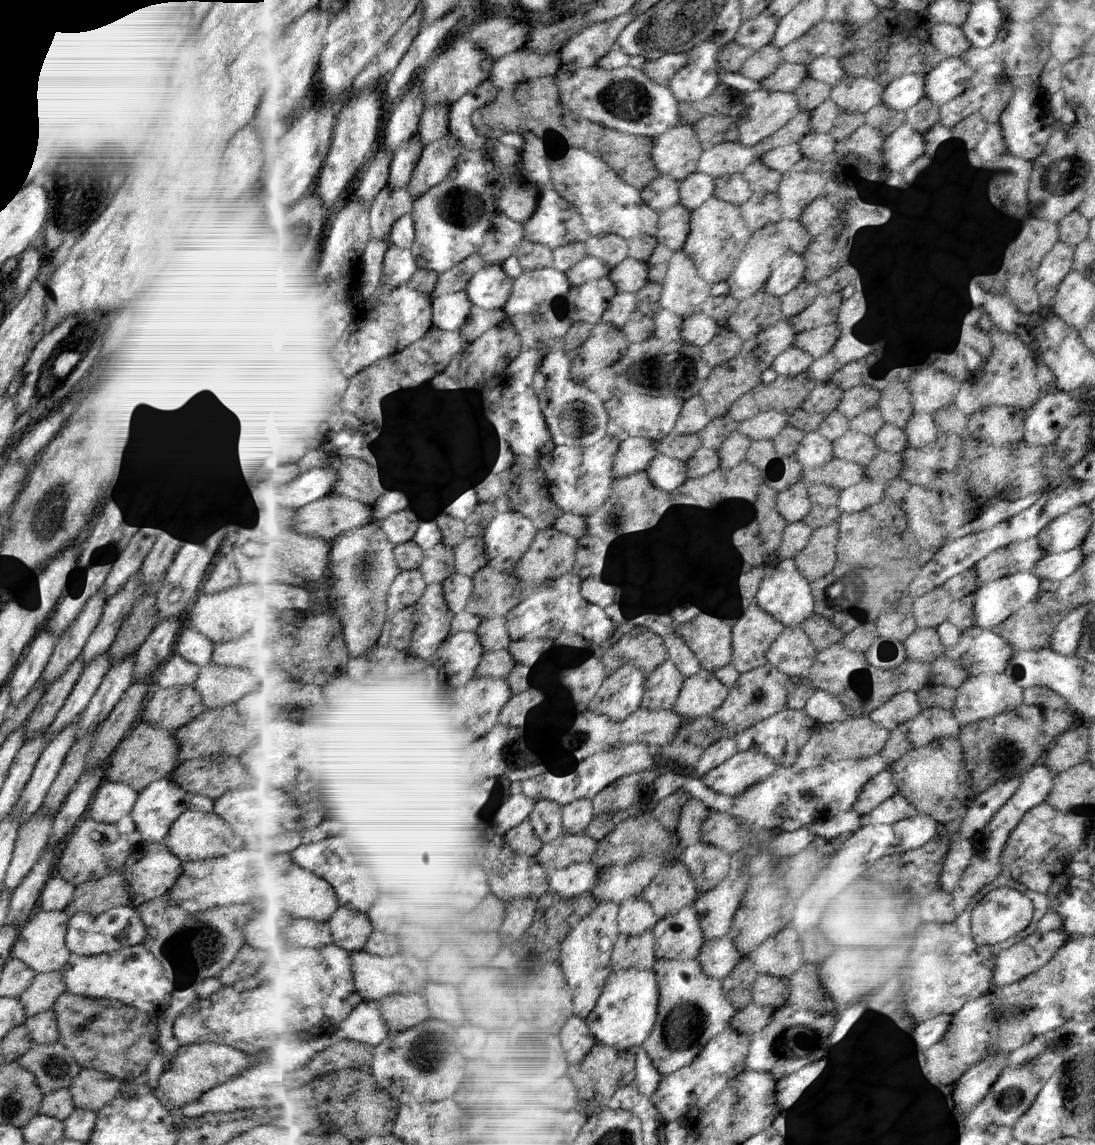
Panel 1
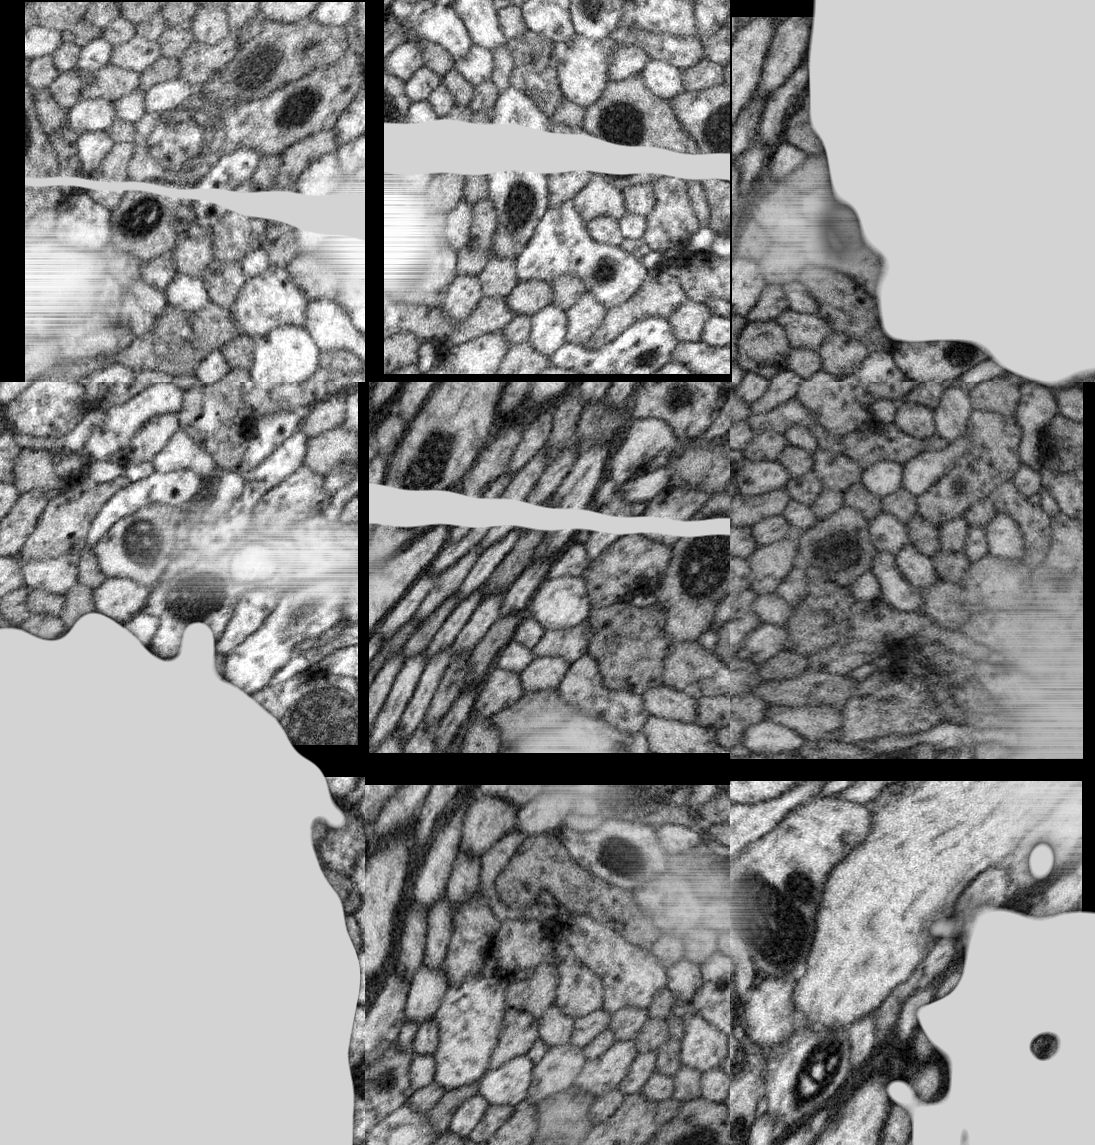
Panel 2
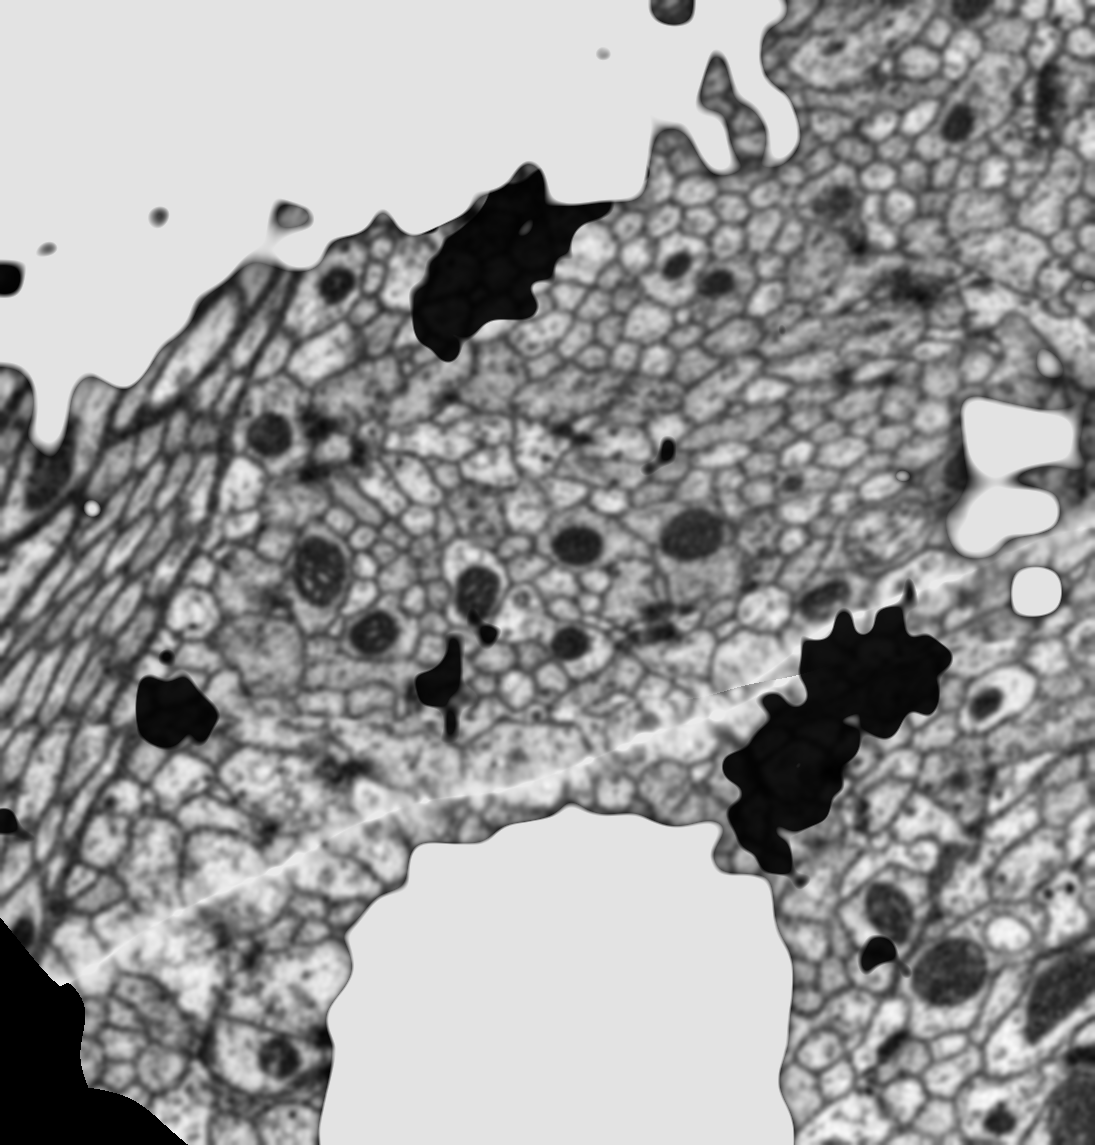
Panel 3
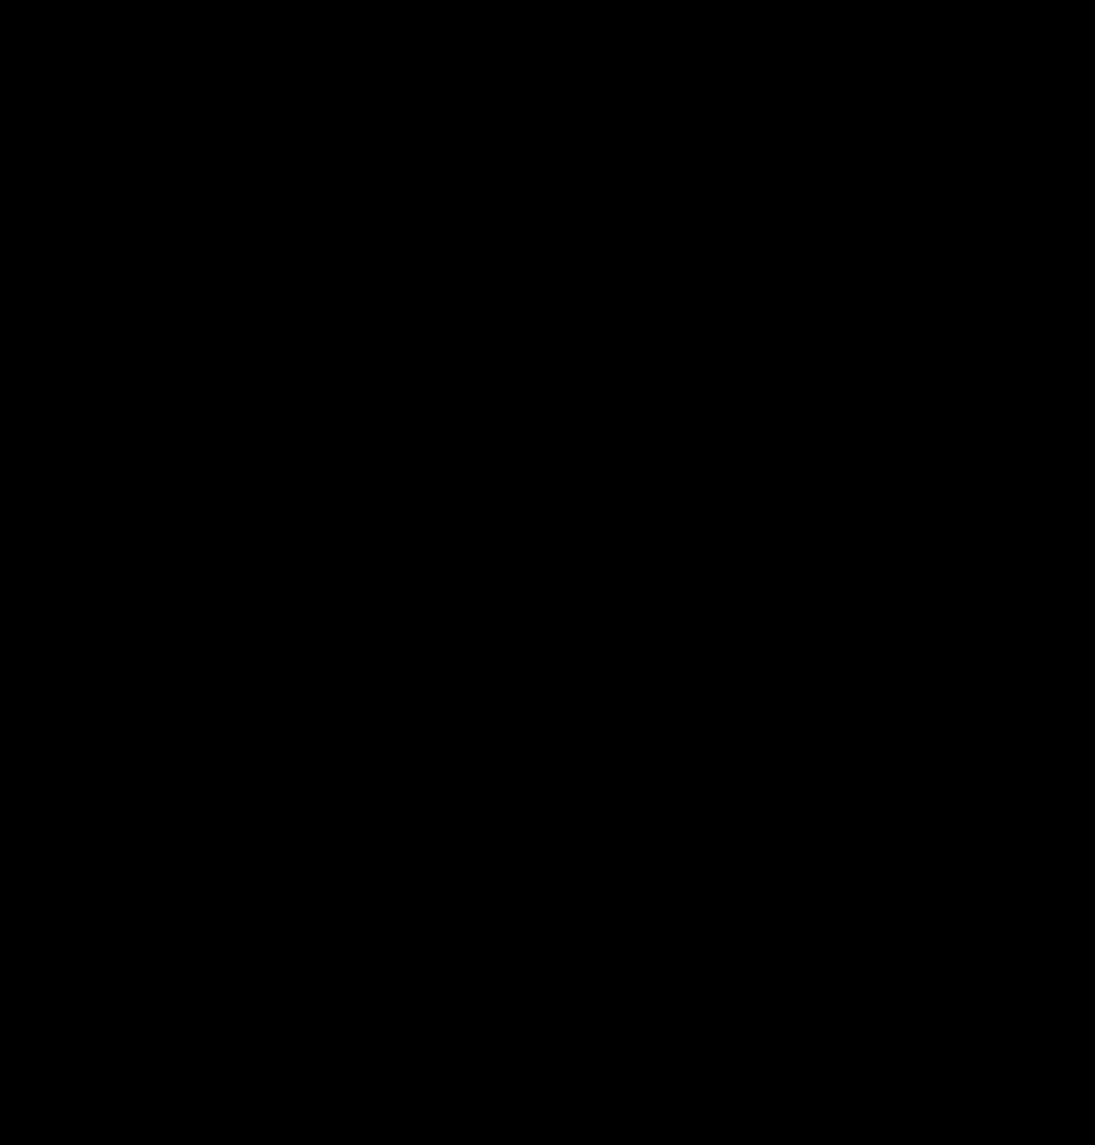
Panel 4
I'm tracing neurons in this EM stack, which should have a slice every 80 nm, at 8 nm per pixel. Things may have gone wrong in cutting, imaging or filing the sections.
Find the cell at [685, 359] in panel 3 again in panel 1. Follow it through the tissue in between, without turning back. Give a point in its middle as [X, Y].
[726, 345]

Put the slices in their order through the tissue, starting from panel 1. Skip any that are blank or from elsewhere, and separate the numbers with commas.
1, 2, 3

